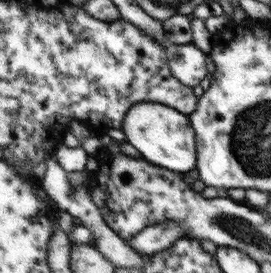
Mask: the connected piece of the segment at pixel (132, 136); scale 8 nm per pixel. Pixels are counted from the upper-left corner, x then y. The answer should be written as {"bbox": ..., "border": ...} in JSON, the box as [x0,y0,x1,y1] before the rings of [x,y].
{"bbox":[121,102,196,174],"border":[[[156,102],[135,103],[127,109],[121,130],[126,136],[124,141],[133,145],[143,159],[158,167],[183,174],[196,167],[196,135],[188,116],[177,109]]]}

